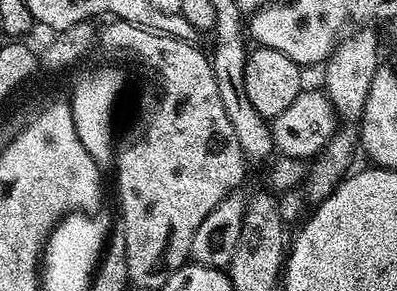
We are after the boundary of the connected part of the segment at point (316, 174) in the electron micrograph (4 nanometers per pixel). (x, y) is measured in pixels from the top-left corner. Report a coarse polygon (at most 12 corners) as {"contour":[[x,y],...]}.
{"contour":[[359,28],[325,63],[322,89],[347,123],[305,174],[311,204],[352,169],[380,35]]}

